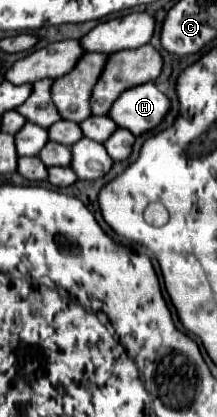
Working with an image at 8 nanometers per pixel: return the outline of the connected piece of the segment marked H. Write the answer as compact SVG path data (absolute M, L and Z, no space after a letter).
M145 83L121 93L121 97L113 103L109 117L133 135L143 135L159 127L169 109L169 97L161 93L155 83Z

